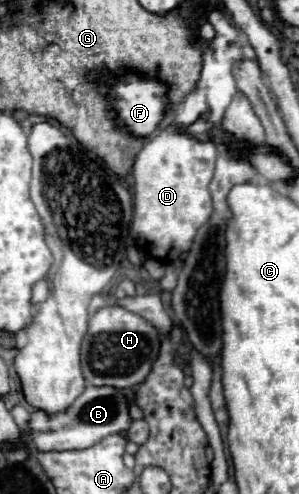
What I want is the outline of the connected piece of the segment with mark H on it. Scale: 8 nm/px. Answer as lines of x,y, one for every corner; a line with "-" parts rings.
118,305
102,307
90,317
88,331
82,341
80,349
82,375
86,383
94,387
116,387
116,389
134,387
142,383
150,373
152,363
158,357
158,349
160,349
160,333
146,319

